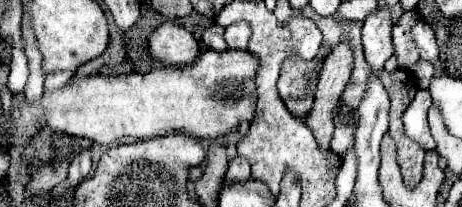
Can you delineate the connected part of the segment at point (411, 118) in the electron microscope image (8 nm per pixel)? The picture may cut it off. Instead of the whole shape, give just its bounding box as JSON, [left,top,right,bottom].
[402,90,436,150]

